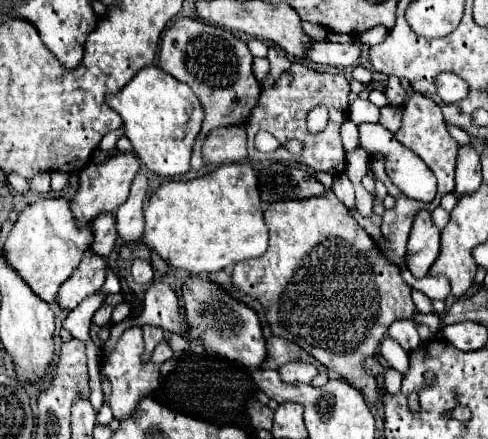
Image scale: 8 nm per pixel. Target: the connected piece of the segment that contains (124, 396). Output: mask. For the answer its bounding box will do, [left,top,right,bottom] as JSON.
[102,328,160,420]

